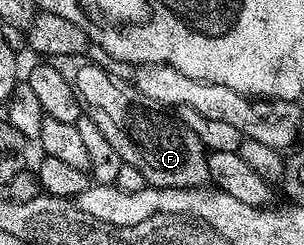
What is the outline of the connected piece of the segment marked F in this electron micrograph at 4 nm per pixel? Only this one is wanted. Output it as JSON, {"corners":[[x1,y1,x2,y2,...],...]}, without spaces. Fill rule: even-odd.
{"corners":[[59,55,52,65,75,91,84,116,95,119,99,131,119,151,122,162,141,171,143,179,154,189,200,189,209,181,209,153,205,144,179,119,176,112,147,99,128,80,108,73,101,65,85,61,84,56]]}

